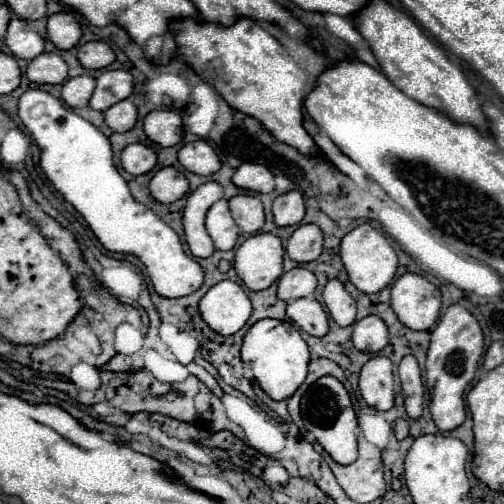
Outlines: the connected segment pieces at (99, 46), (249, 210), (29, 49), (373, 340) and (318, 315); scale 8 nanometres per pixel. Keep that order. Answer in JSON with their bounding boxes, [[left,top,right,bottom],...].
[[79,41,115,69],[229,195,265,233],[5,17,45,59],[353,315,387,353],[287,297,329,337]]

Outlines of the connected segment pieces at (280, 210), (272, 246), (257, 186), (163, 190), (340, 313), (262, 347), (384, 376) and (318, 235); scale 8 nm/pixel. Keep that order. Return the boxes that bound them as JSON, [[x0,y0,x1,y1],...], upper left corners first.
[[273,191,305,227],[235,233,283,291],[233,163,275,193],[149,167,189,205],[323,279,357,327],[241,319,309,401],[359,357,393,411],[287,223,323,263]]

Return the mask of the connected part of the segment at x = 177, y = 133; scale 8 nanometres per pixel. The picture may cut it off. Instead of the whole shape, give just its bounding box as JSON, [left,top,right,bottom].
[143,109,183,147]

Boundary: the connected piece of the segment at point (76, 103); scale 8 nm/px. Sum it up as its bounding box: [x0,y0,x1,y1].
[61,75,95,107]

